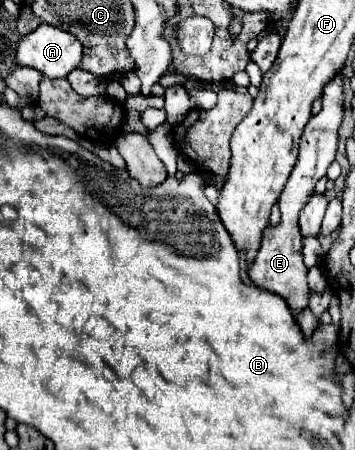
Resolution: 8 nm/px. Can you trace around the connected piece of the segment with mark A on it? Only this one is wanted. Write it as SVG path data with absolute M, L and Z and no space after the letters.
M50 24L38 26L18 42L16 66L36 68L46 78L66 78L82 60L82 44Z

